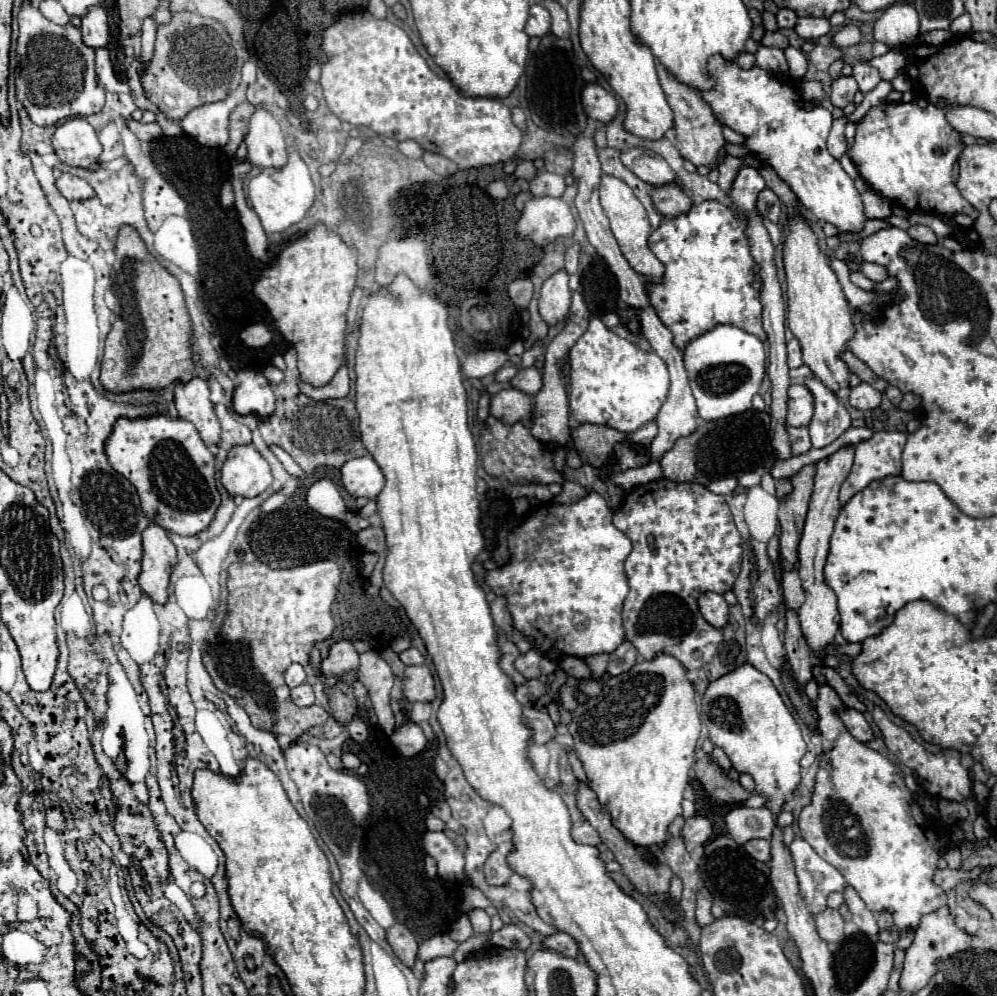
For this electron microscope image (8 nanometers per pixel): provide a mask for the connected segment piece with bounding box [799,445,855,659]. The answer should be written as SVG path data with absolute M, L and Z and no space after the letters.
M847 445L847 447L839 449L837 453L833 453L831 457L817 463L813 495L811 495L811 503L809 503L809 511L807 511L807 519L805 519L805 531L799 541L799 577L801 577L801 585L803 585L803 593L805 593L805 603L799 607L799 619L801 619L801 631L807 639L807 645L811 647L811 653L817 659L819 659L819 653L825 651L825 647L833 645L835 635L839 631L837 597L835 597L833 589L829 589L829 585L825 583L823 567L825 567L825 559L829 553L829 539L833 533L833 525L835 525L835 519L841 509L839 489L851 471L853 455L855 455L853 447Z

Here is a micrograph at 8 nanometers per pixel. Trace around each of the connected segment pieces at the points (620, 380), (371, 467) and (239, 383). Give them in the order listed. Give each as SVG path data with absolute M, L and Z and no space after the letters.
M599 317L589 321L587 331L571 347L569 367L569 405L577 423L607 425L621 433L633 433L655 419L669 393L669 371L661 357L621 339Z
M371 455L349 459L341 467L341 481L353 497L375 499L385 487L385 477Z
M245 369L237 373L233 407L239 415L259 415L271 417L275 411L275 395L261 371Z

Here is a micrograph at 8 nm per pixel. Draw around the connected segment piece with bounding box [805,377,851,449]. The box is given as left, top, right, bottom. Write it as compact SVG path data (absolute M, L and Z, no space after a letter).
M807 379L807 389L815 397L815 415L809 423L809 435L815 449L827 447L839 435L843 435L851 427L851 417L843 403L839 403L837 395L829 391L819 379Z

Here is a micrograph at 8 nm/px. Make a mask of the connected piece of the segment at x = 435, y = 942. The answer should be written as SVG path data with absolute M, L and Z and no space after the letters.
M435 935L419 945L419 959L427 963L437 957L451 957L457 947L459 943L453 941L449 935Z

